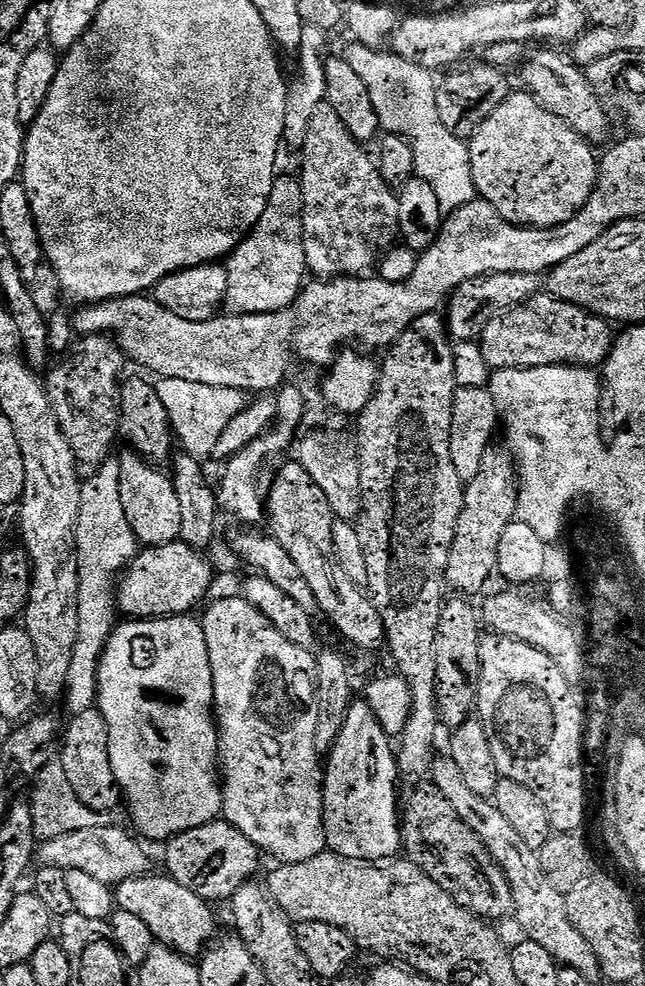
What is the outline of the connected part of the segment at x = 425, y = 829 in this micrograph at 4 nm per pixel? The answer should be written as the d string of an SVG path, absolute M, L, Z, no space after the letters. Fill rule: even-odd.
M425 786L418 789L405 804L403 801L402 808L400 836L406 859L434 878L434 882L438 882L458 906L470 910L475 916L499 922L513 915L512 887L506 874L496 865L482 838L458 818L454 806L450 806L436 788Z

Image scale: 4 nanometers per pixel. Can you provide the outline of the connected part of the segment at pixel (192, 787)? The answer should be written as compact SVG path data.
M185 614L182 616L161 616L151 620L139 618L129 619L128 624L117 623L112 629L112 636L100 655L100 669L98 678L98 707L100 713L106 718L108 737L110 738L110 766L116 775L116 783L123 795L126 797L126 808L132 811L132 820L136 823L135 831L141 837L149 836L152 840L167 841L169 838L184 833L186 830L200 828L221 815L224 807L224 793L221 785L216 785L216 758L221 755L217 723L214 719L214 682L212 681L212 667L210 656L206 650L204 638L204 627L195 615Z

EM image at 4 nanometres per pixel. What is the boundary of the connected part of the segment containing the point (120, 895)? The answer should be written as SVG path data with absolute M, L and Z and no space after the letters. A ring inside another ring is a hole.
M167 874L152 875L129 876L115 885L116 908L146 922L161 945L185 958L199 957L213 939L212 931L216 928L216 920L212 917L213 905L198 898L194 890L186 890L186 886L174 882Z

